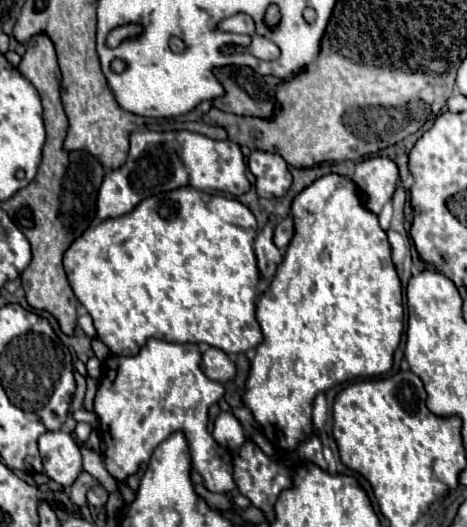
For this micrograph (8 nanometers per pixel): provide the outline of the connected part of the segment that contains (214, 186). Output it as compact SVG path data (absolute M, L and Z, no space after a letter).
M142 130L142 132L132 132L130 134L130 152L128 160L122 168L112 170L104 176L104 182L98 192L98 202L96 202L96 212L98 216L104 218L116 218L122 214L132 212L136 204L140 204L148 196L156 196L162 192L170 192L182 186L190 186L196 190L216 190L216 192L226 192L232 196L242 196L250 190L250 182L246 178L244 170L244 156L238 144L230 140L212 140L208 136L188 132L188 130L170 130L170 132L156 132L156 130Z

